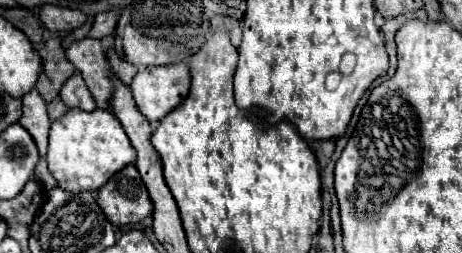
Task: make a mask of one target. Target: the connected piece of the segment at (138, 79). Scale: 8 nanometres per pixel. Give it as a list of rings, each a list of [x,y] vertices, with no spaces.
[[[185,61],[175,65],[151,65],[147,69],[137,71],[131,81],[131,91],[139,113],[147,117],[151,127],[157,127],[159,119],[163,119],[177,103],[181,103],[181,99],[185,99],[185,93],[189,93],[189,73]]]

